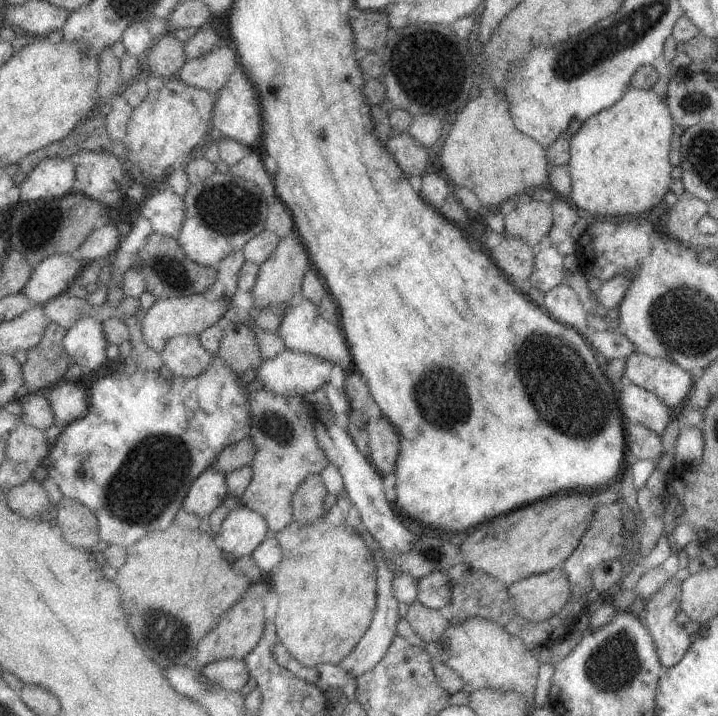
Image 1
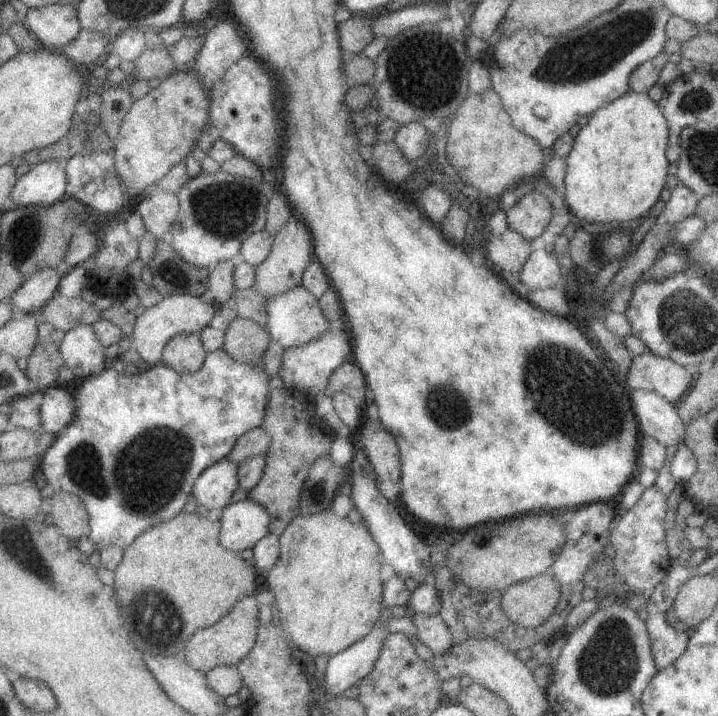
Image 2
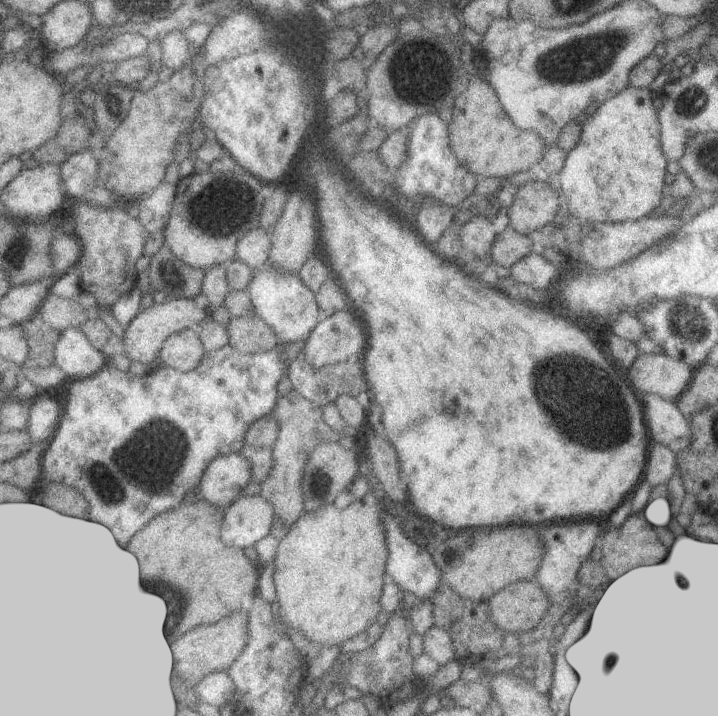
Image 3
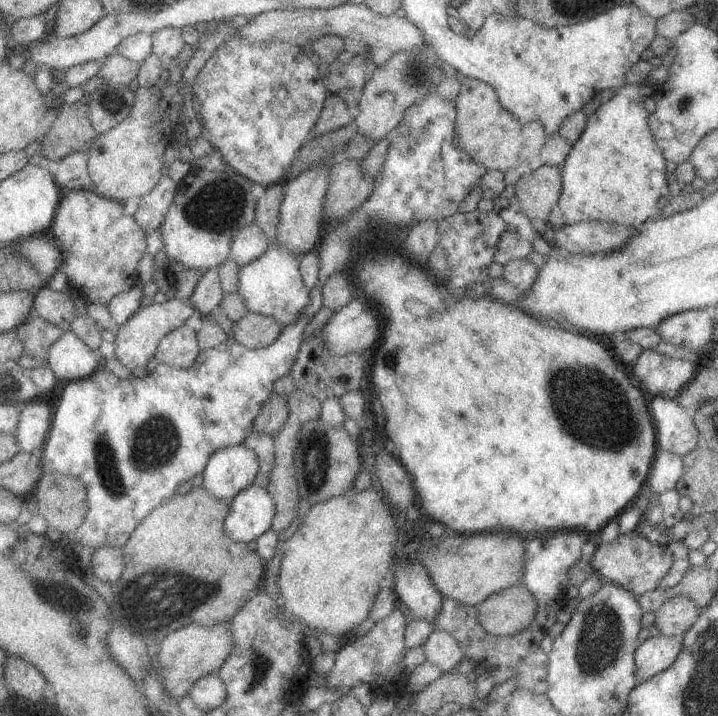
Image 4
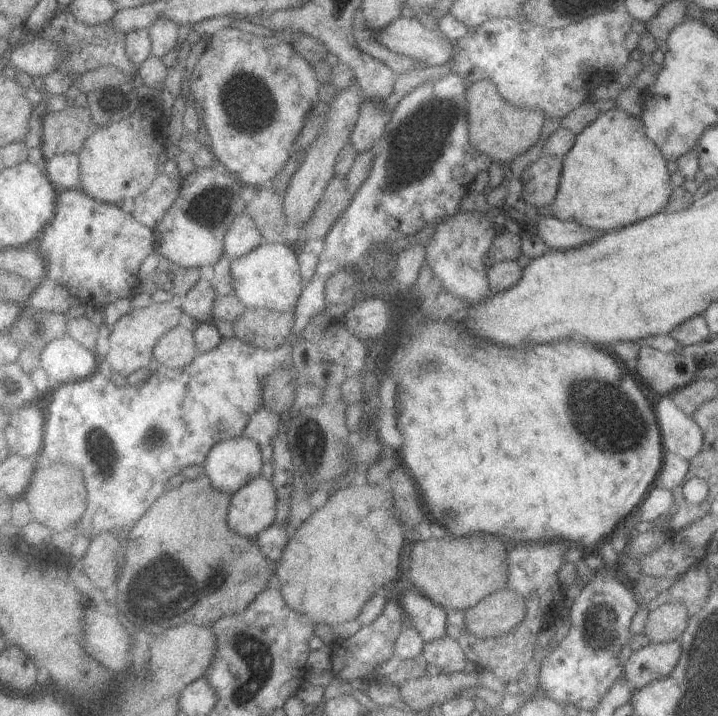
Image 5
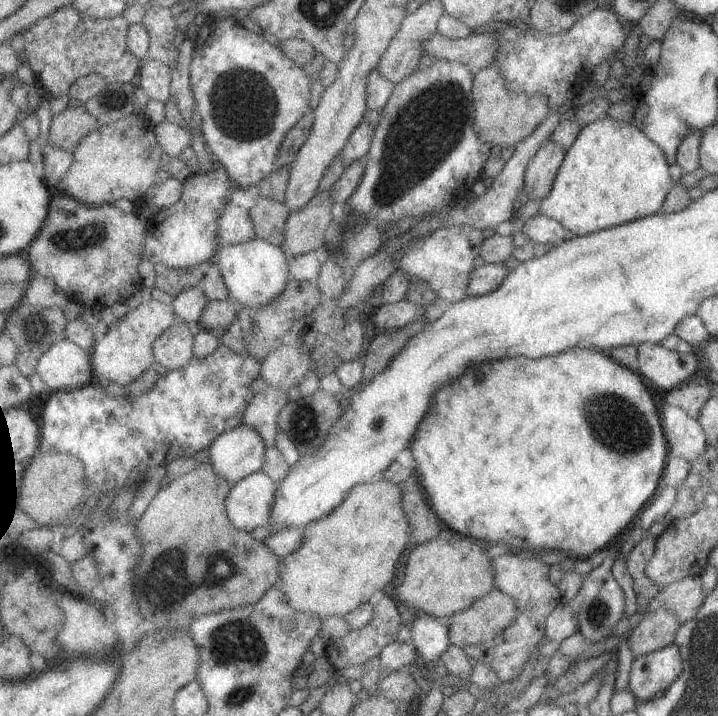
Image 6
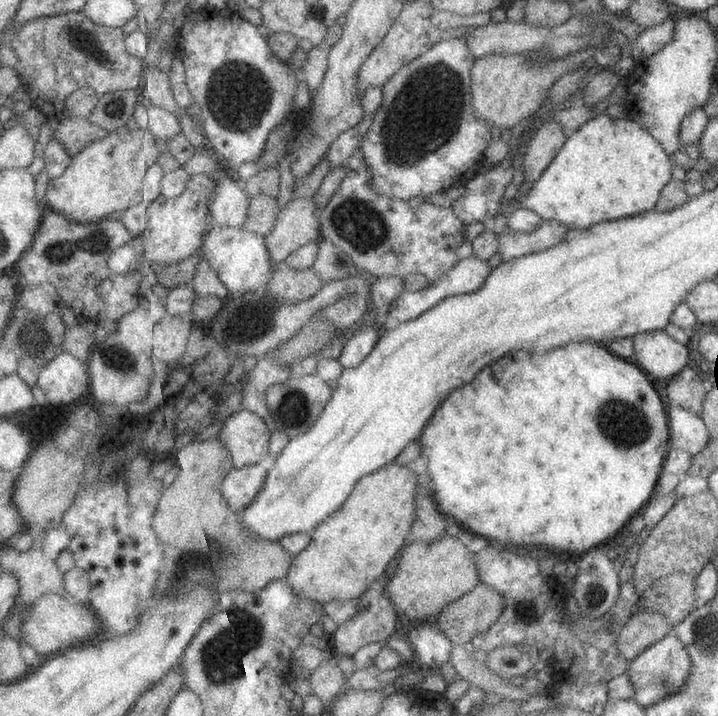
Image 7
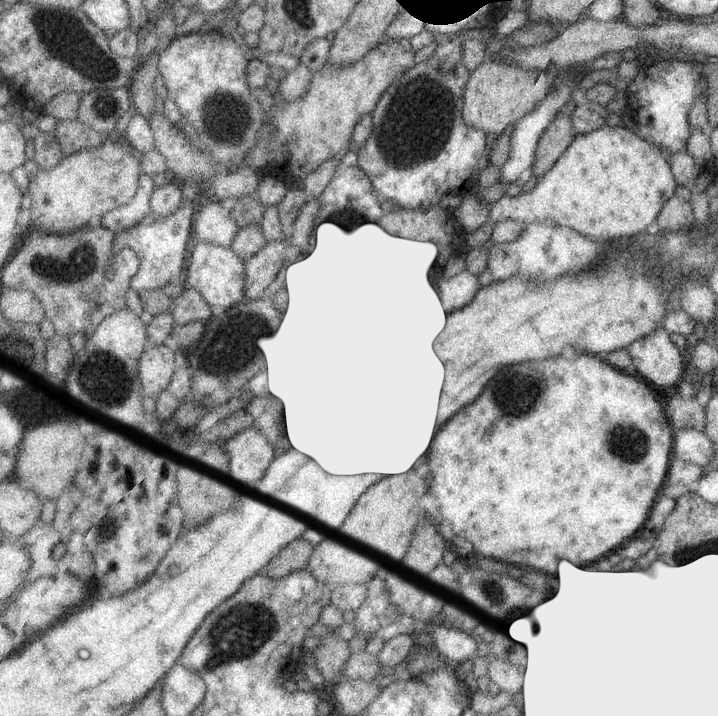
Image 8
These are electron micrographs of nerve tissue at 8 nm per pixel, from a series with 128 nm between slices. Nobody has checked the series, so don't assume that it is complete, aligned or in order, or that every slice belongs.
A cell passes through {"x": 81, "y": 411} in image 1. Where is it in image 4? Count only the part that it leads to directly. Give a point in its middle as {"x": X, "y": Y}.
{"x": 35, "y": 425}

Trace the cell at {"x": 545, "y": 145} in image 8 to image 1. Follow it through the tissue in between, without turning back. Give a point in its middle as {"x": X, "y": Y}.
{"x": 531, "y": 221}

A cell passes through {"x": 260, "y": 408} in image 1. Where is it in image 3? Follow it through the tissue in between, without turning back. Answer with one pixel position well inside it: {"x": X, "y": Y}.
{"x": 303, "y": 427}

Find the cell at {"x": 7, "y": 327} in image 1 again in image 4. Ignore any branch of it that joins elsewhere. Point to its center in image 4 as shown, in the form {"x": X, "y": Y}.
{"x": 1, "y": 348}

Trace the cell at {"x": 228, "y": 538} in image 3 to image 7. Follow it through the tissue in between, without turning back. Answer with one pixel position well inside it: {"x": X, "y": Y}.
{"x": 245, "y": 484}

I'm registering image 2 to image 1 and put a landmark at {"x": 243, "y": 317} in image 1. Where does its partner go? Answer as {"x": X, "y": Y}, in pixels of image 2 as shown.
{"x": 243, "y": 317}

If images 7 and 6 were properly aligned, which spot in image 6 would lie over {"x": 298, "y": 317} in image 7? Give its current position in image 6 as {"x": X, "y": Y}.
{"x": 299, "y": 326}

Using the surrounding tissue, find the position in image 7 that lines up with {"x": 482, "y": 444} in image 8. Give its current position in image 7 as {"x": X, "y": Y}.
{"x": 483, "y": 429}

